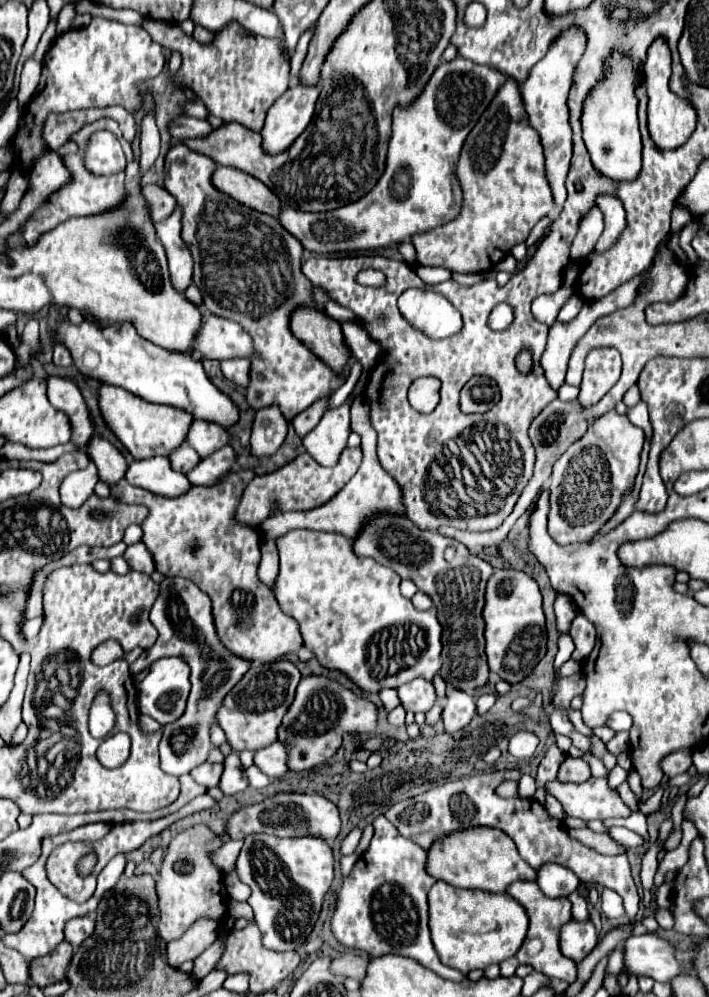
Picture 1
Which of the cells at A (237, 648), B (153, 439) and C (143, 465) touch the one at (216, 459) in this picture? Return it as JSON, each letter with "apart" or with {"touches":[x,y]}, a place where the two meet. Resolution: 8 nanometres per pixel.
{"A":{"touches":[210,484]},"B":"apart","C":{"touches":[187,479]}}

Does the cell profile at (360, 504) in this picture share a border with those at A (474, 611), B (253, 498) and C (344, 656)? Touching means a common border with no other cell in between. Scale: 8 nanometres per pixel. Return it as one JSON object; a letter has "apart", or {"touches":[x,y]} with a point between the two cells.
{"A":{"touches":[376,516]},"B":{"touches":[320,504]},"C":{"touches":[317,530]}}

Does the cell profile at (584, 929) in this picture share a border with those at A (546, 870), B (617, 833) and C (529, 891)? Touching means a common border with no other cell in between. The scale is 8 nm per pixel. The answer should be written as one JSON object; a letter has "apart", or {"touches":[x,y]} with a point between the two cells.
{"A":"apart","B":"apart","C":{"touches":[559,945]}}

